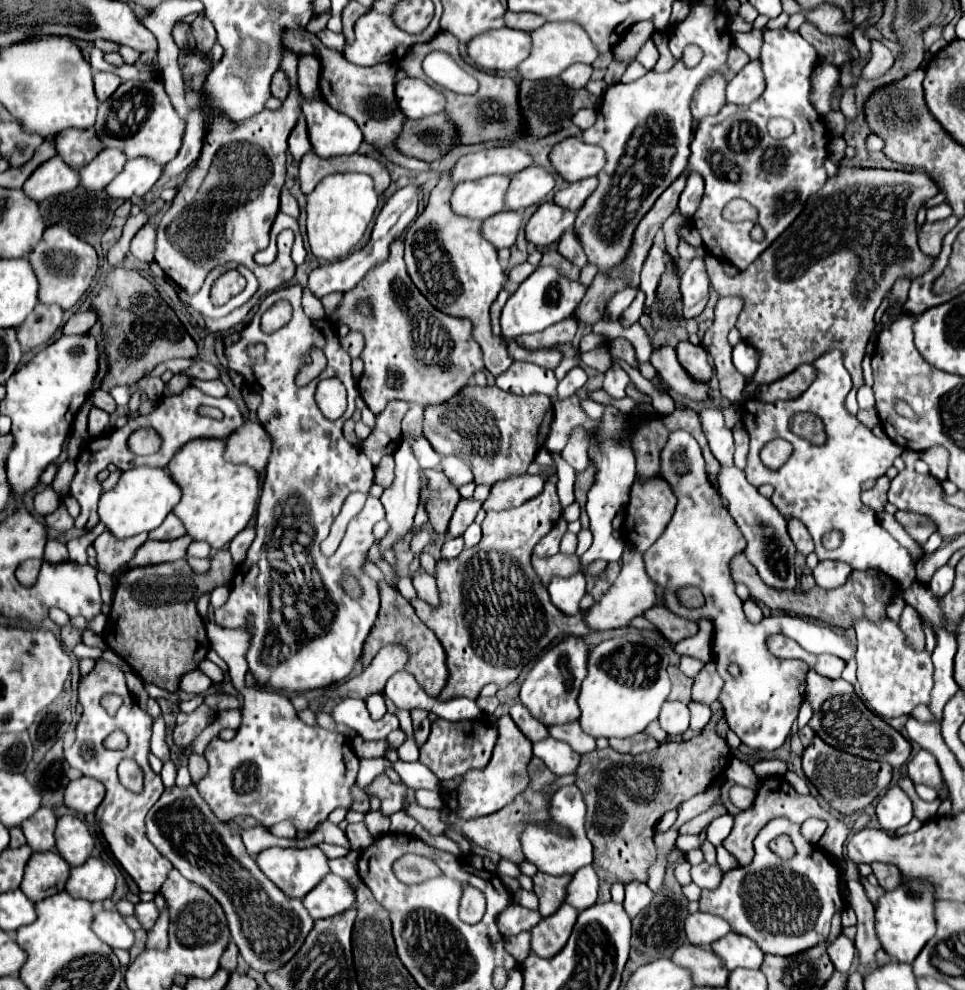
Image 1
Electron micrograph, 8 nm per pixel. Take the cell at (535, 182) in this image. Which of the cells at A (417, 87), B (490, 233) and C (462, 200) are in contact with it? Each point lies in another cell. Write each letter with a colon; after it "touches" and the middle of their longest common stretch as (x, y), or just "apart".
A: apart
B: touches (513, 210)
C: touches (505, 193)

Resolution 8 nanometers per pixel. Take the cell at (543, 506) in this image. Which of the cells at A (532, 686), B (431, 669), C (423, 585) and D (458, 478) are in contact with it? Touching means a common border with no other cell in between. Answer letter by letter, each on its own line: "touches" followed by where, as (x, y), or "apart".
A: touches (573, 635)
B: touches (439, 642)
C: touches (438, 593)
D: apart

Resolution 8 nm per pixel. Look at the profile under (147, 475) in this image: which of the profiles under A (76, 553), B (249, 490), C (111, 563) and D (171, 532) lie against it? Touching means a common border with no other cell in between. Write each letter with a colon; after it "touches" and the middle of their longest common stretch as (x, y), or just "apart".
A: touches (103, 524)
B: touches (177, 486)
C: touches (124, 538)
D: touches (160, 524)

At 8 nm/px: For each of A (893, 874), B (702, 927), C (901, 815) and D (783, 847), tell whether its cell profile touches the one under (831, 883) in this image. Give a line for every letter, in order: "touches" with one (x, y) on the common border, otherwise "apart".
A: apart
B: touches (717, 915)
C: apart
D: touches (794, 854)

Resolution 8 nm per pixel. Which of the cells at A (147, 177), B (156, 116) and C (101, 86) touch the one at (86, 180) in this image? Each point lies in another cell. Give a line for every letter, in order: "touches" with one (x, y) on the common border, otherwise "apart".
A: touches (117, 175)
B: touches (119, 150)
C: apart

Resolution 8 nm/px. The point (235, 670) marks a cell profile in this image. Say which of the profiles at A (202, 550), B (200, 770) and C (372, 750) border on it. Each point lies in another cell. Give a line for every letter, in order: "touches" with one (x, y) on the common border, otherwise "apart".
A: apart
B: touches (207, 769)
C: touches (354, 752)

